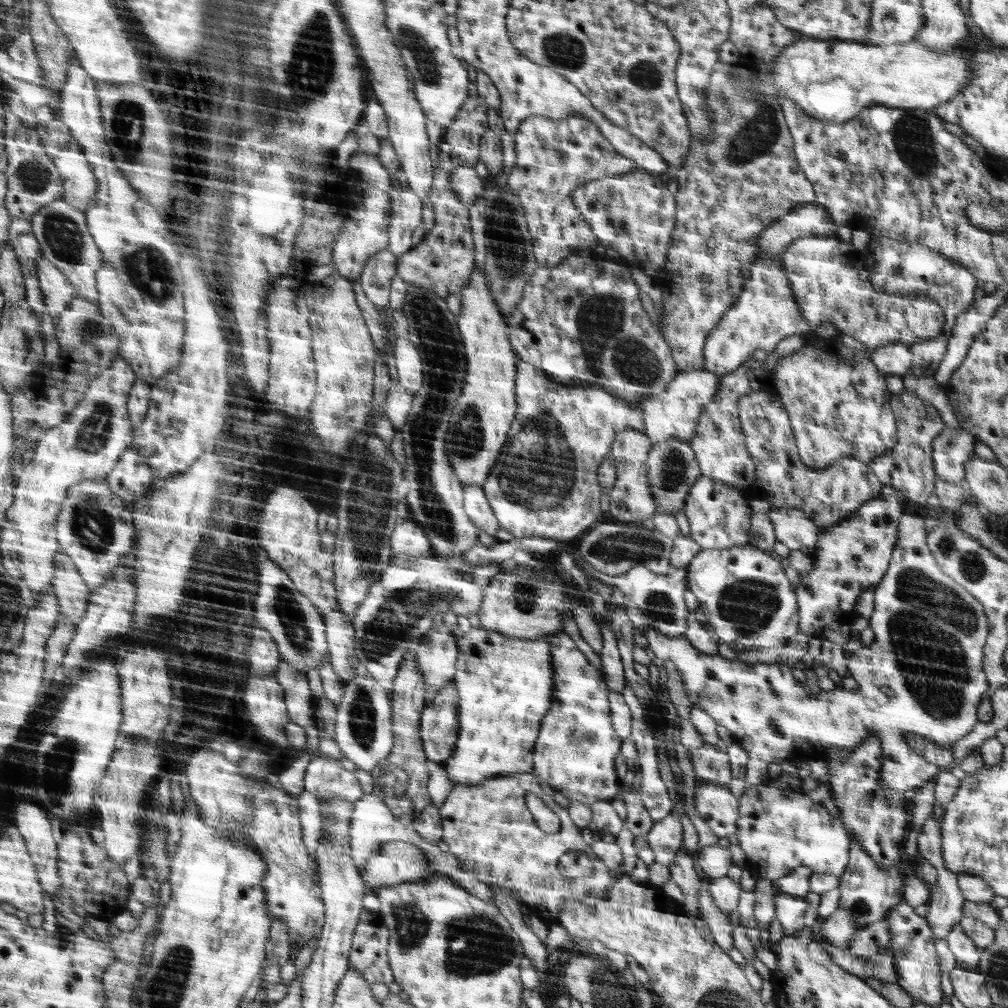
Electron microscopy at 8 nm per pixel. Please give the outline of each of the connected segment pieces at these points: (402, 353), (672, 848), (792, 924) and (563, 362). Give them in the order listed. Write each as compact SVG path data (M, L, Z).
M396 335L395 341L394 362L399 384L414 396L423 385L423 363L408 337Z
M673 807L672 812L655 822L651 831L645 835L648 845L652 848L654 860L662 866L675 864L683 845L683 830L680 816Z
M773 889L775 892L775 919L780 921L785 934L796 934L803 930L804 912L808 908L807 902L803 897L792 896L779 889Z
M582 248L576 254L568 256L568 262L562 262L562 264L552 267L537 266L537 271L533 272L533 276L530 277L524 287L524 293L522 293L522 299L520 299L518 307L509 315L508 322L510 323L512 346L516 346L516 350L520 350L522 361L531 363L532 366L540 366L540 370L546 371L554 380L572 387L594 385L625 401L640 401L643 397L664 393L679 371L675 366L670 344L660 334L653 321L652 309L642 306L640 300L642 292L644 292L644 286L640 286L640 282L636 282L636 270L632 270L632 266L628 266L628 262L616 262L616 258L600 258L600 254L596 254L596 250L584 250Z

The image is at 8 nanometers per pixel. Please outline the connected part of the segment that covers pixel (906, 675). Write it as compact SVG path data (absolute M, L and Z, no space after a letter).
M904 513L899 518L899 536L898 544L895 545L895 550L891 554L890 568L886 572L883 580L879 582L874 588L874 606L872 614L869 616L869 627L875 634L875 639L870 646L865 649L860 649L857 652L847 653L847 667L848 672L858 683L858 691L848 691L846 689L833 689L829 692L820 691L819 695L810 695L808 693L808 686L804 686L804 682L800 682L800 678L796 678L796 670L791 669L791 664L768 664L768 663L756 663L748 664L748 662L742 662L735 659L726 659L718 655L706 654L700 651L694 644L688 642L688 639L684 635L678 637L668 637L667 635L654 632L652 628L648 628L648 632L644 634L649 641L648 649L651 649L656 657L660 660L672 660L677 666L679 675L682 677L686 690L689 696L689 700L693 706L699 707L704 710L714 722L718 725L722 725L726 729L730 730L733 739L738 743L740 747L743 747L748 751L750 759L748 761L748 773L745 777L747 786L750 785L762 785L770 782L768 777L768 764L772 762L776 763L777 760L801 760L807 761L814 757L822 755L824 750L828 748L837 747L840 750L852 750L857 749L865 742L877 742L883 748L883 768L880 771L880 783L879 786L882 790L888 790L888 792L900 792L904 793L910 789L918 790L930 781L930 779L936 778L941 768L936 764L930 764L926 762L924 757L918 756L906 743L906 733L913 733L922 735L934 741L936 746L940 749L952 750L956 742L962 741L969 733L972 732L972 728L975 728L976 722L979 718L976 718L976 708L979 708L983 694L988 692L989 684L987 682L986 672L982 672L982 653L984 645L986 644L986 638L990 635L990 623L988 622L987 615L983 609L983 603L973 596L968 590L964 590L964 587L959 583L954 582L952 578L948 578L948 574L944 574L935 555L932 550L926 544L926 526L924 520L918 515L912 515Z

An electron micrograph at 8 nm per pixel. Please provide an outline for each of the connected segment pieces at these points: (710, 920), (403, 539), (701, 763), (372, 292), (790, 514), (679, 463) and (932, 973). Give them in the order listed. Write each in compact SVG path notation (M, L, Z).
M705 874L706 878L701 879L699 890L699 912L707 927L715 935L716 942L723 950L734 948L733 932L735 928L730 923L730 914L722 912L721 908L714 904L713 898L709 893L709 884L714 880Z
M402 520L395 526L391 536L391 549L394 554L402 553L413 557L428 557L433 554L424 530L408 520Z
M717 746L689 749L696 787L700 783L714 783L729 788L731 780L730 756Z
M382 250L367 262L359 278L366 297L377 311L389 307L391 282L396 275L396 260L397 257L390 251Z
M772 508L767 516L772 521L778 542L786 544L791 551L800 551L805 555L814 552L821 527L816 526L815 521L808 518L803 511Z
M671 438L671 440L657 442L651 446L647 456L647 471L652 496L658 506L656 512L675 515L680 508L686 506L691 489L698 480L700 466L690 440Z
M900 901L887 916L891 926L890 949L893 950L898 984L907 992L912 1001L920 1001L928 1006L941 1004L944 996L940 987L939 958L935 951L934 933L927 920L914 912L914 907Z

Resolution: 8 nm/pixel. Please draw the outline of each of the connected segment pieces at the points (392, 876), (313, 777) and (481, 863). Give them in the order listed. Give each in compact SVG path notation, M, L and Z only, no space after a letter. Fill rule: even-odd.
M394 840L383 844L381 852L366 861L359 873L365 889L376 893L381 886L424 880L433 875L428 859L415 844Z
M315 756L306 767L303 790L319 798L337 796L355 803L363 795L356 771L348 772L334 758Z
M507 773L486 779L476 785L456 785L446 800L439 808L441 823L443 828L443 840L450 847L449 853L454 855L464 870L475 873L480 882L491 884L515 894L524 904L525 910L537 915L548 927L552 924L559 924L559 914L563 909L566 898L584 898L587 894L595 894L597 897L608 897L608 886L612 884L612 876L608 866L600 862L600 858L592 852L590 846L586 844L581 835L581 829L575 825L568 812L560 808L550 796L542 792L542 786L538 784L538 778L531 773ZM526 793L536 794L542 802L558 815L561 820L560 830L556 833L546 833L538 827L532 814L526 807L524 795ZM572 851L581 851L587 854L594 868L592 877L564 877L558 871L559 858Z

